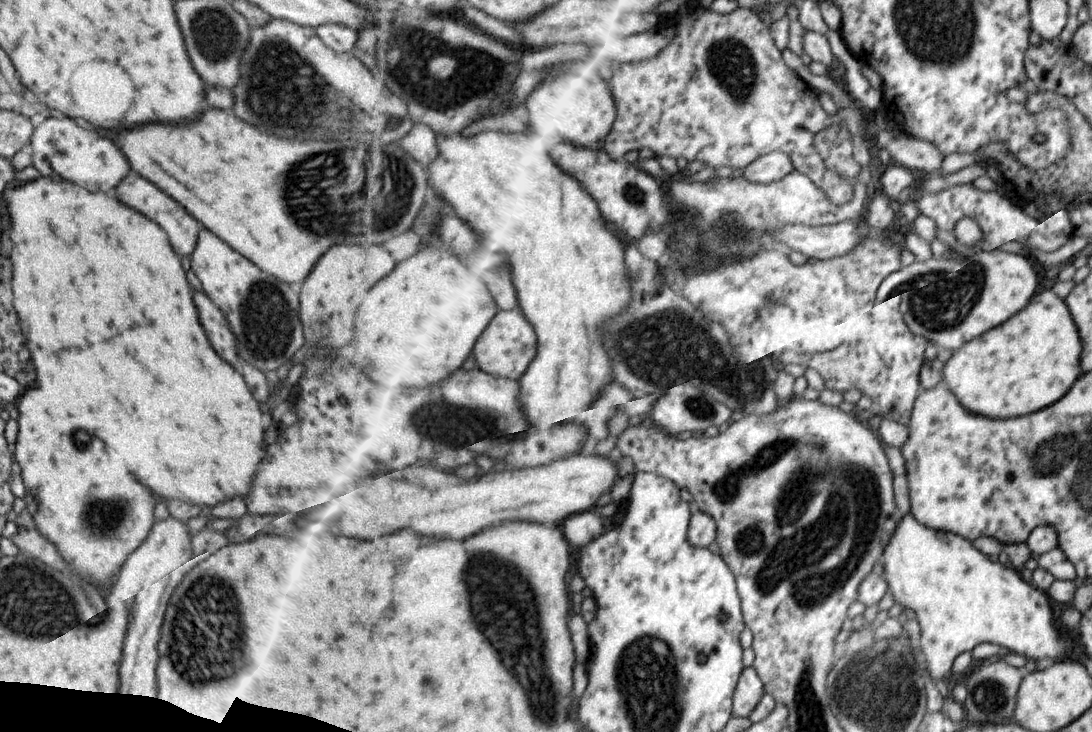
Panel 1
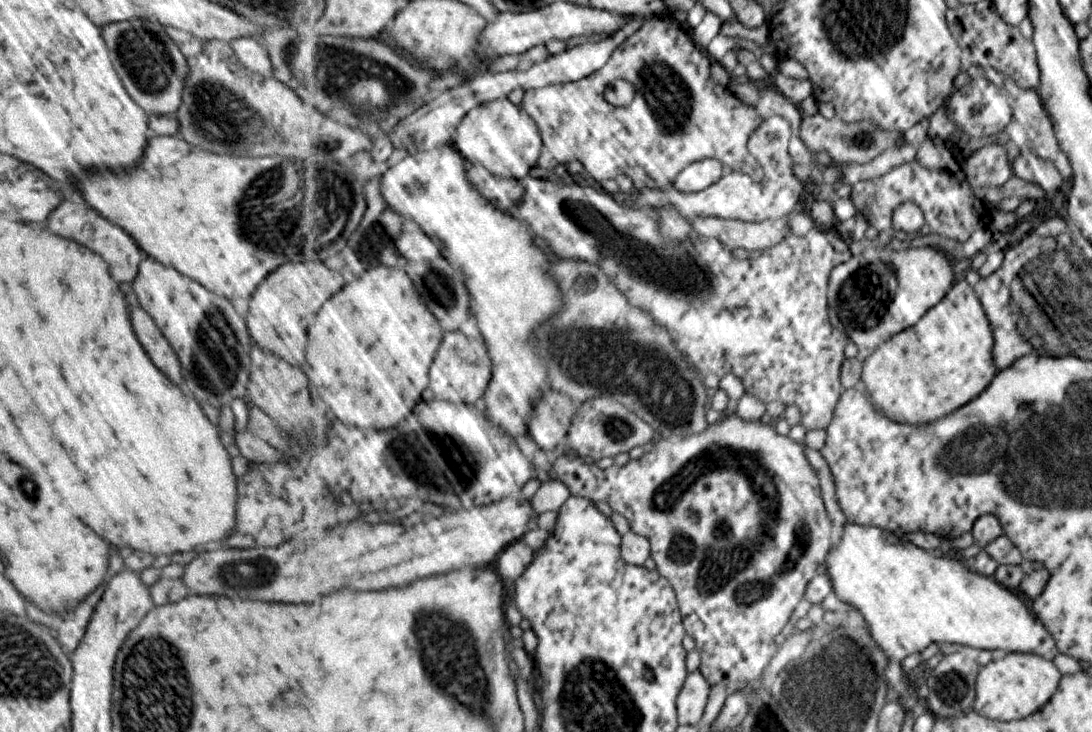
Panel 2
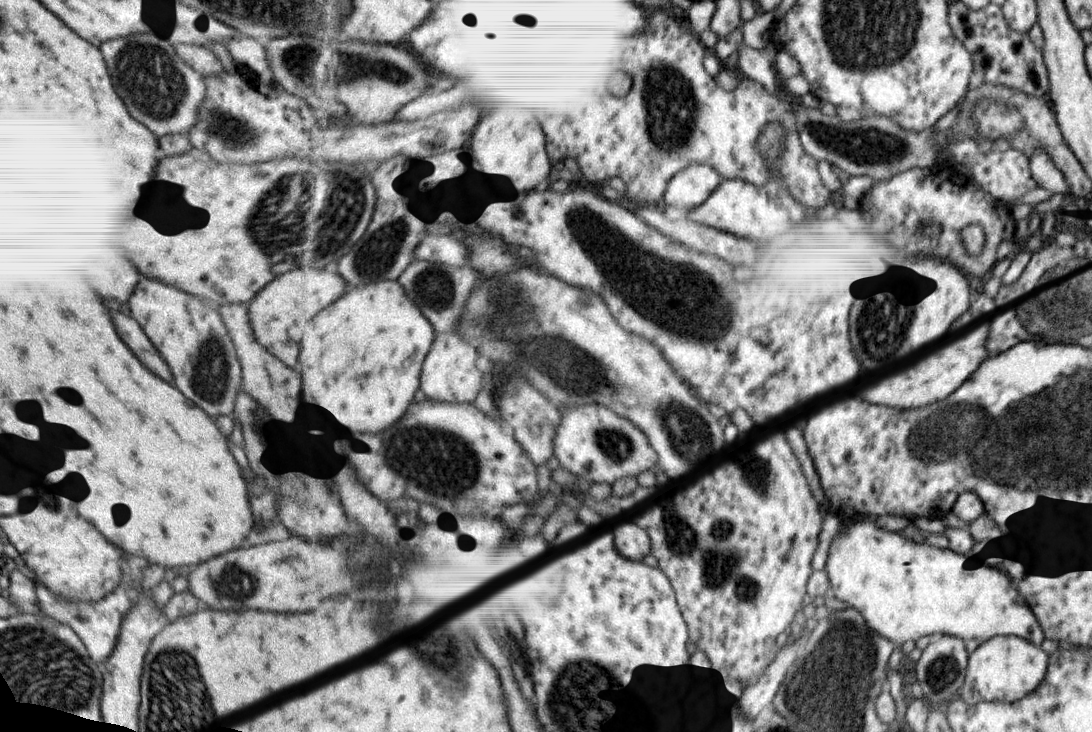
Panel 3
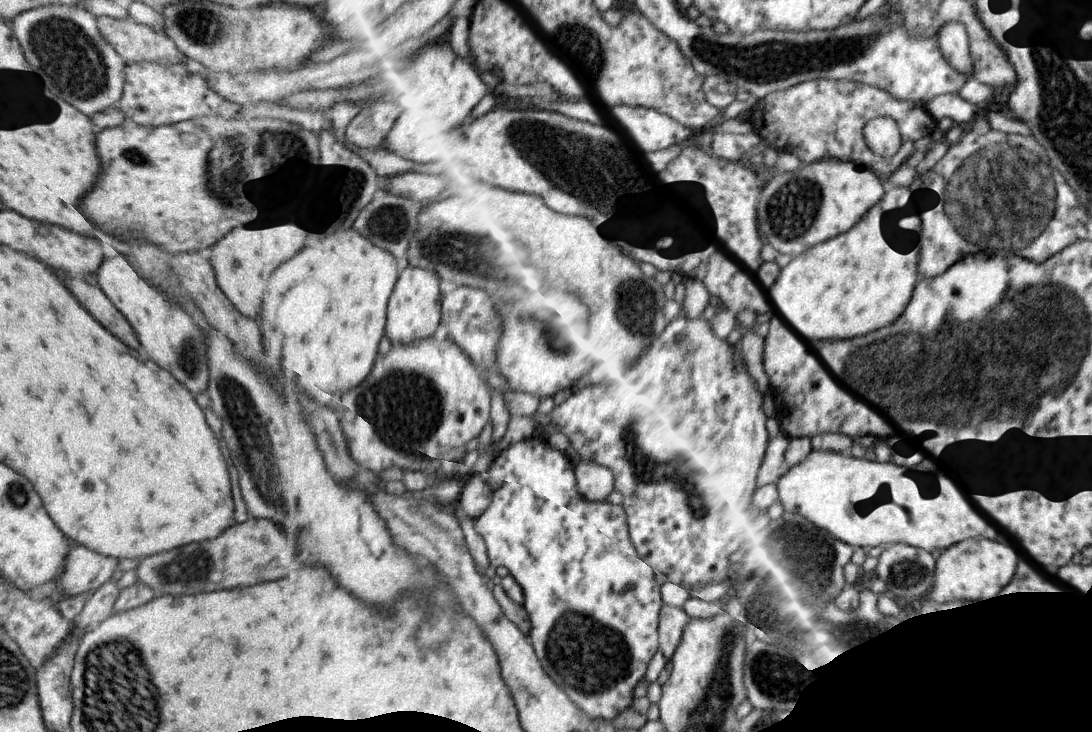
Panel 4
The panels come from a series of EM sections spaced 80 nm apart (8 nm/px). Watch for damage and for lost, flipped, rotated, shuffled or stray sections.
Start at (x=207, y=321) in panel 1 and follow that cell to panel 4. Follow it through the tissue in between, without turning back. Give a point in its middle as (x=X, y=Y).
(x=91, y=299)

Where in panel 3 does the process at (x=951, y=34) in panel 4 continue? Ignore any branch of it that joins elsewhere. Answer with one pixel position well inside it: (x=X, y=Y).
(x=1048, y=177)

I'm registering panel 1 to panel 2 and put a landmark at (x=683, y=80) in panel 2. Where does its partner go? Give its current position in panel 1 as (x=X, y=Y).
(x=760, y=67)

